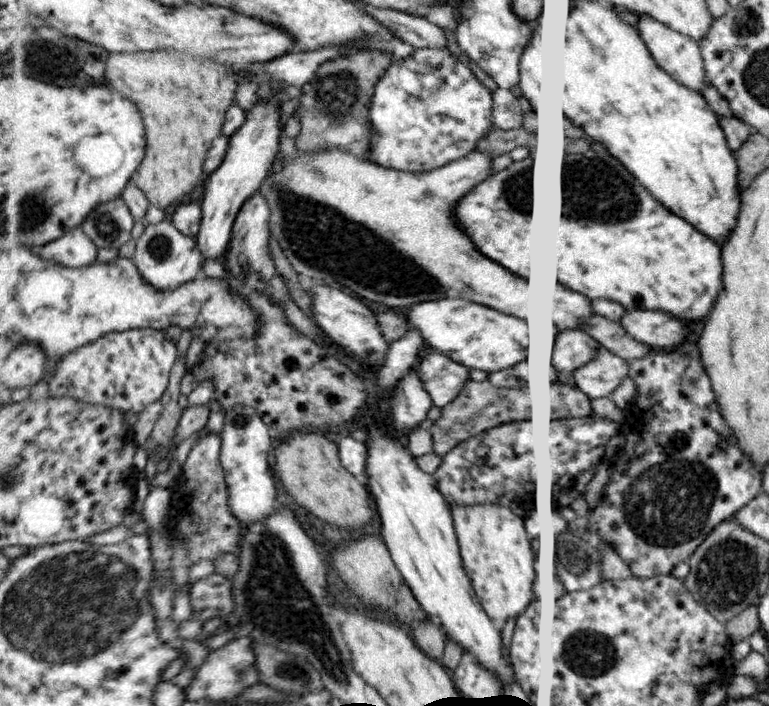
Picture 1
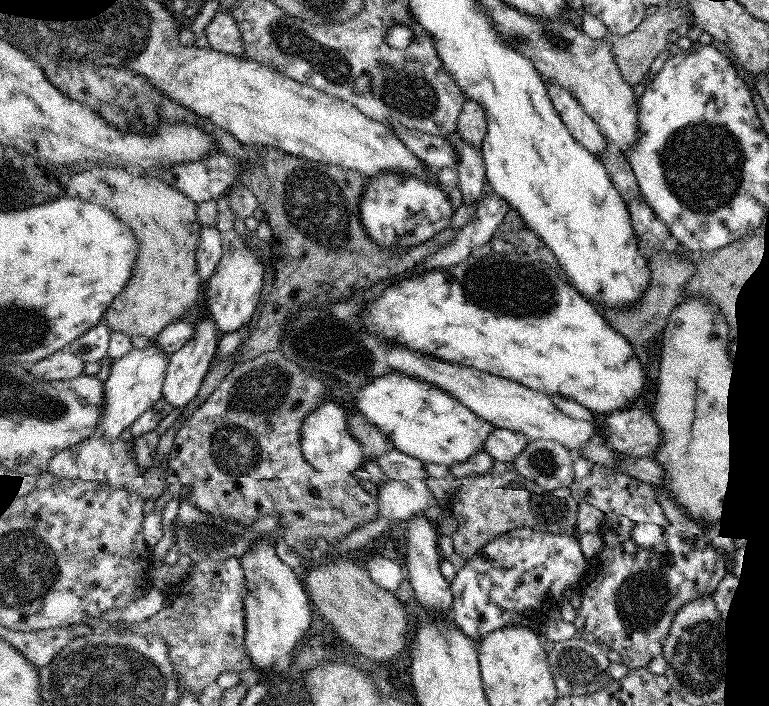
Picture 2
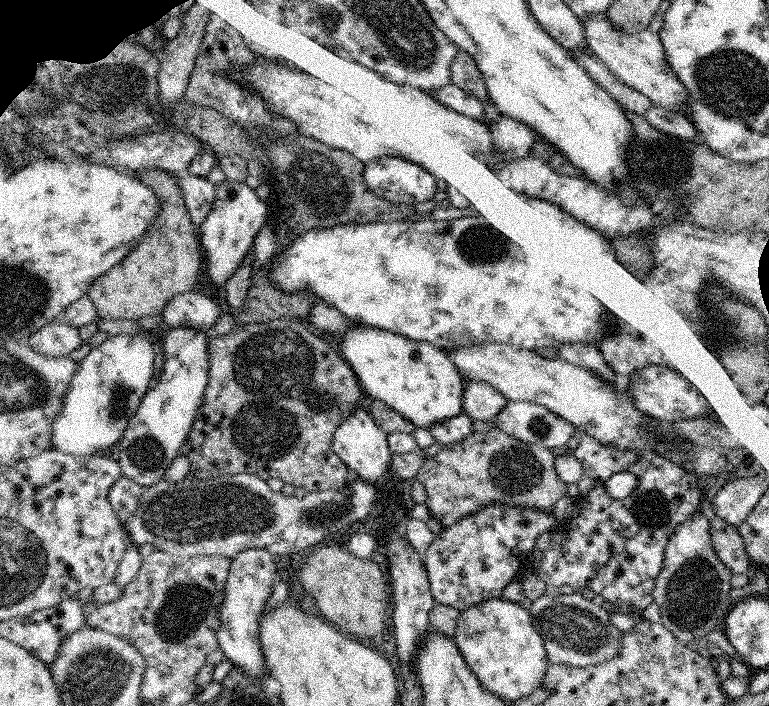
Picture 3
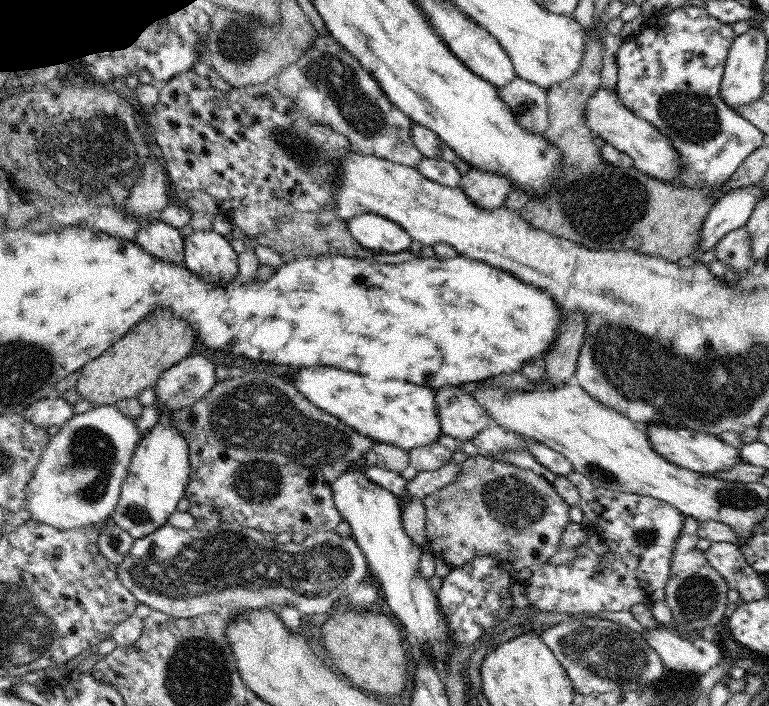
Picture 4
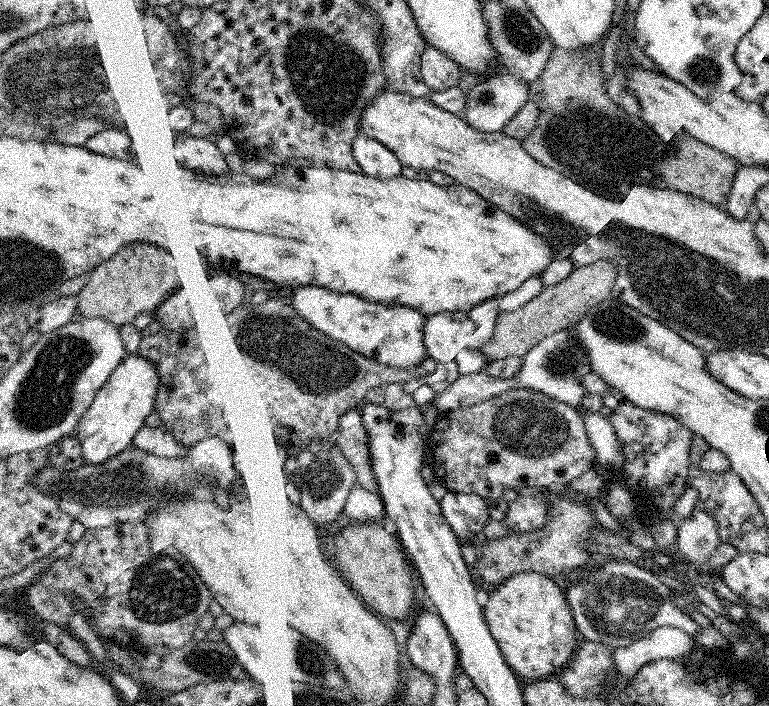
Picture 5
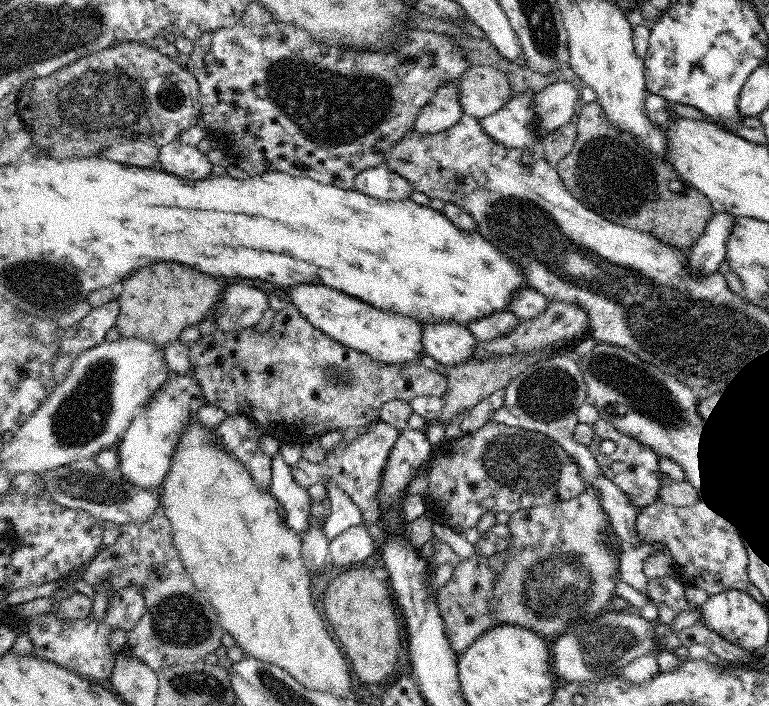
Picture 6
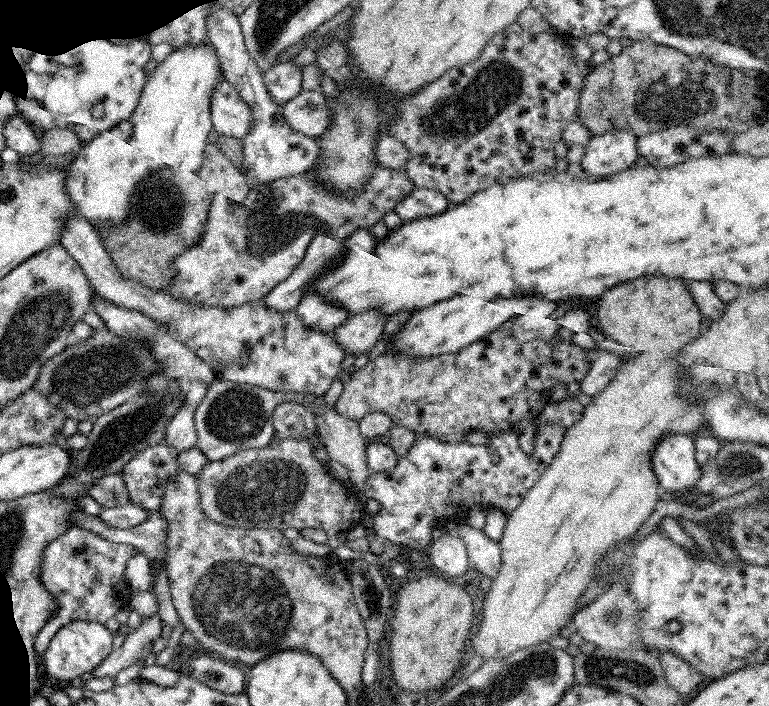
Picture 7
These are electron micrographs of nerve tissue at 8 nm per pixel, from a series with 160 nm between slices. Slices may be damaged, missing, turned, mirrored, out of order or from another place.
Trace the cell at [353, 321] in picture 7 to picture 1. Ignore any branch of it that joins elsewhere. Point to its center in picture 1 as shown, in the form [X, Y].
[574, 349]

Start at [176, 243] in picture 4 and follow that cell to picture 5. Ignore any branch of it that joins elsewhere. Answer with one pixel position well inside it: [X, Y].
[114, 143]

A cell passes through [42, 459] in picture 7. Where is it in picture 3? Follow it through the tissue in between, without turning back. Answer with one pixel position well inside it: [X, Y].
[663, 395]

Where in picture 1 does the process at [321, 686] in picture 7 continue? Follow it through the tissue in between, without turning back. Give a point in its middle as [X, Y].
[497, 554]

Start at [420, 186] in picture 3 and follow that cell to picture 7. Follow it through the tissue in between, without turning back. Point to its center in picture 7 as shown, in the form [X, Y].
[418, 204]

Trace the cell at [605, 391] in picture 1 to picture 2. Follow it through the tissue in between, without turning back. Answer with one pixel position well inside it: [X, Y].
[548, 464]

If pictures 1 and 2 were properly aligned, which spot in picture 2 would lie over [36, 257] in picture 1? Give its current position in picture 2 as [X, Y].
[9, 378]

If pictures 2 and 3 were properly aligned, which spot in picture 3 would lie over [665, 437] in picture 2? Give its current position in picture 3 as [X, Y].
[675, 387]

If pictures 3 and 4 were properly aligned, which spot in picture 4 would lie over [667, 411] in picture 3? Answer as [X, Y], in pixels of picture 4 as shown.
[657, 450]

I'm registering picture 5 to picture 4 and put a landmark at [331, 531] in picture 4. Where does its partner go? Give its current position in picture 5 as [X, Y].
[348, 437]

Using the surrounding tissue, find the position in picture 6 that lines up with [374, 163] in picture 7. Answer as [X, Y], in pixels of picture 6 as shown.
[431, 148]

